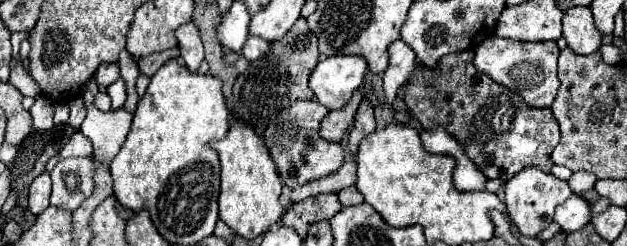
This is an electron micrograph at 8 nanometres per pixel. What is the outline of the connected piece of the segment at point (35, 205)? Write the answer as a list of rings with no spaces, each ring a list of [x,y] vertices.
[[[44,171],[44,173],[42,173],[40,177],[36,177],[34,183],[30,185],[30,197],[28,197],[28,201],[30,201],[30,211],[32,211],[34,215],[42,213],[42,209],[46,209],[46,207],[50,205],[48,199],[50,199],[50,175],[48,175],[48,171]]]

